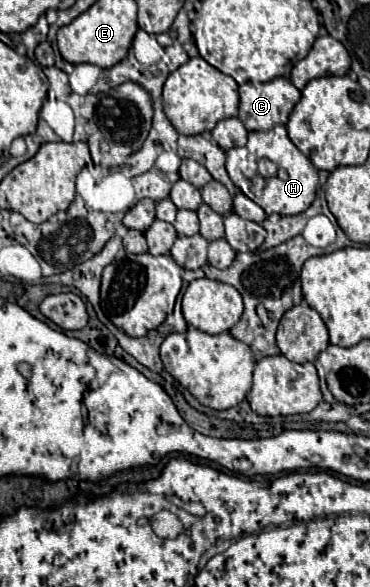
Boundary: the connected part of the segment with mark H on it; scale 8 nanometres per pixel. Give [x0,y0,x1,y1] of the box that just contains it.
[227,125,317,215]

